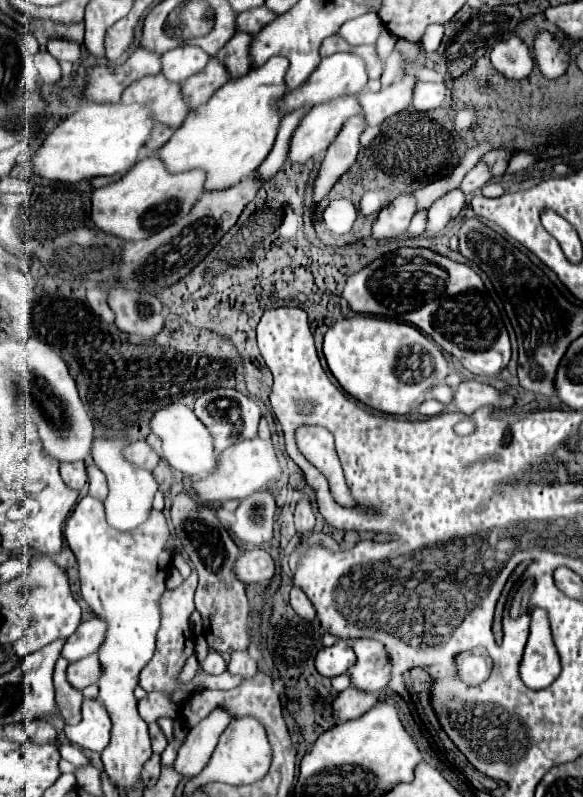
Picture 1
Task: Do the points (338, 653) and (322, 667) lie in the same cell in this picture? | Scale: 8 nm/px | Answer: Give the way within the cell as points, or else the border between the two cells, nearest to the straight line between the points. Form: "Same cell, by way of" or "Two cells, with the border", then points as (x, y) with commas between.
Same cell, by way of (333, 661)

